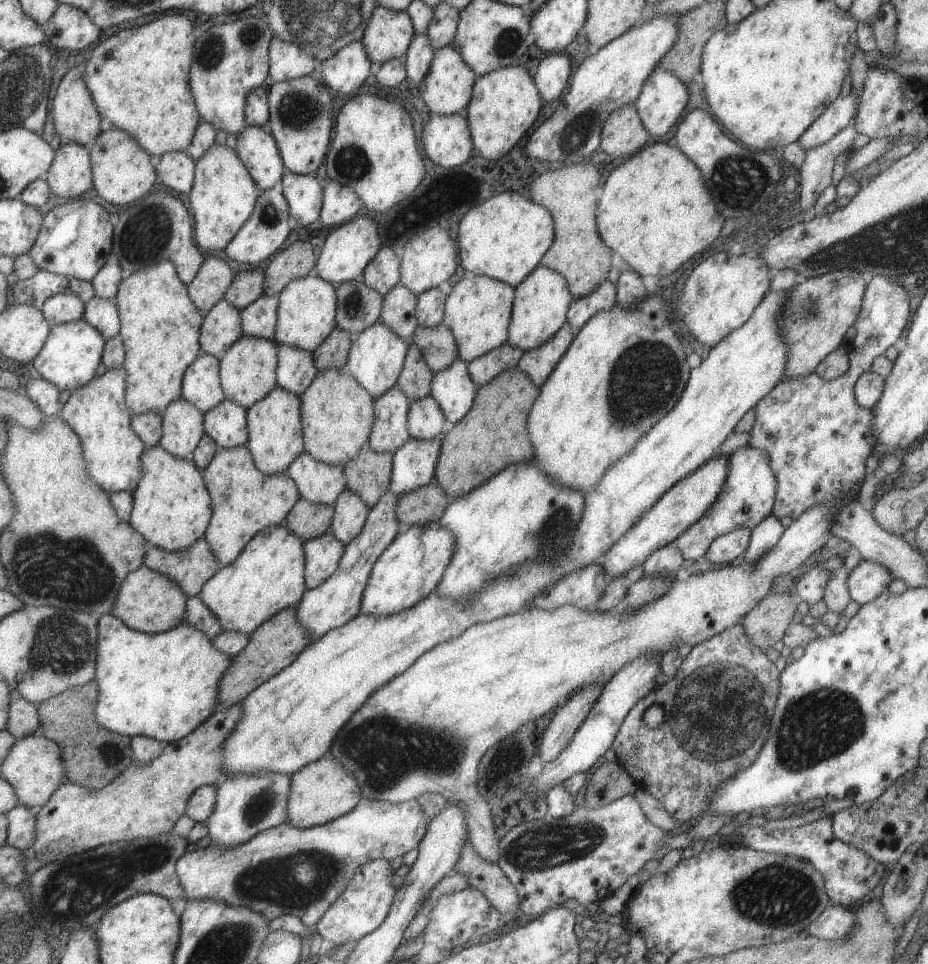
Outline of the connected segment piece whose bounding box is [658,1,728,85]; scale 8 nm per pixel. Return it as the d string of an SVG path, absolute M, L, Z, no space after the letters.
M708 1L692 10L685 12L679 18L676 42L671 49L661 58L659 68L675 74L685 85L692 82L693 76L701 70L701 56L703 46L708 39L721 28L727 25L726 5L722 1Z

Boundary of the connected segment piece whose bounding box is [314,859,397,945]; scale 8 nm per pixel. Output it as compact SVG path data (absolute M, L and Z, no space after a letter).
M384 859L373 860L363 864L350 879L348 886L343 890L343 893L337 898L332 906L324 913L324 916L315 924L314 928L326 940L334 942L336 945L344 944L350 941L359 941L373 930L376 930L390 912L393 904L394 895L397 889L394 888L391 878L395 871L390 866L390 861Z

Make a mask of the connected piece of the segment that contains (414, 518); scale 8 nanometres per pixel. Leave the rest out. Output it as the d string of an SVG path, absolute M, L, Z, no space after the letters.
M435 478L426 486L420 486L399 496L397 517L403 528L440 521L451 499Z

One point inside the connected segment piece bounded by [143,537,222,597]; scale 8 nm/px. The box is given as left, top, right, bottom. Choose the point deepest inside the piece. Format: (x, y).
(191, 568)

